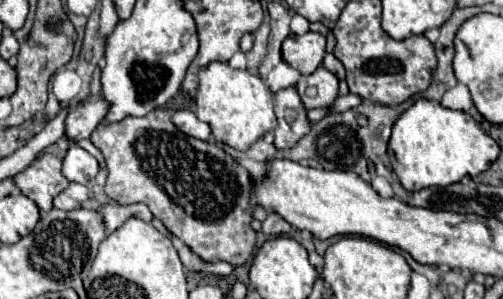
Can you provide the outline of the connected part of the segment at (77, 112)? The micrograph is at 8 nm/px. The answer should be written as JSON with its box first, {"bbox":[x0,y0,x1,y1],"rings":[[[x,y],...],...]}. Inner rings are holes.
{"bbox":[65,96,107,140],"rings":[[[103,96],[87,98],[83,104],[77,104],[69,110],[65,120],[65,134],[71,140],[89,138],[91,132],[107,118],[107,100]]]}

